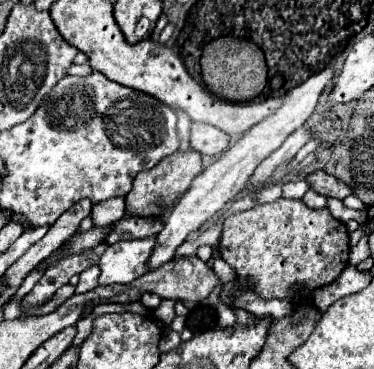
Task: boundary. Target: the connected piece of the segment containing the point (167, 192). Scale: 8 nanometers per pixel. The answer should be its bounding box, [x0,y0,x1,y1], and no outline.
[126,150,202,218]

